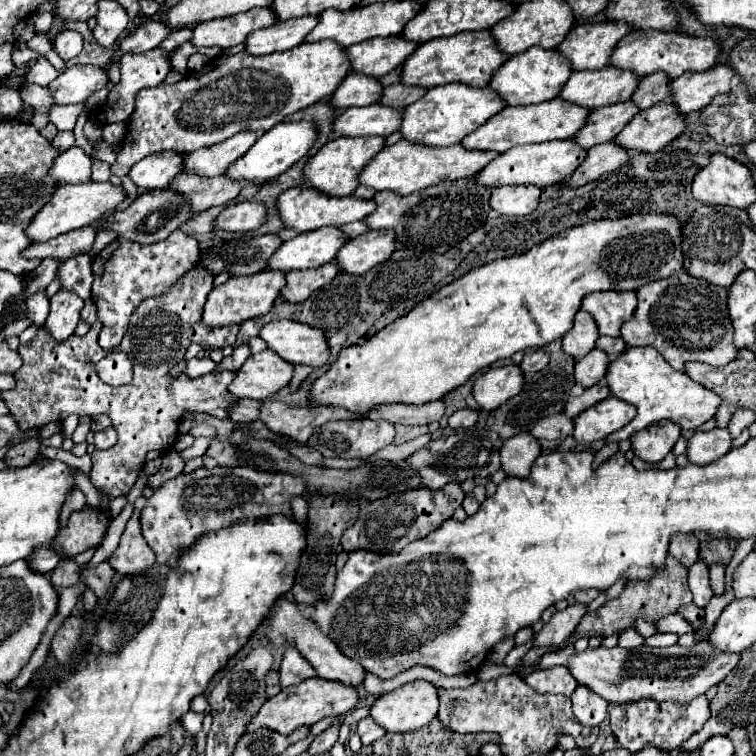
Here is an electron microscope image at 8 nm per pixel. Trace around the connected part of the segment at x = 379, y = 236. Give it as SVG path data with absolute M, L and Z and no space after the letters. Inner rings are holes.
M376 230L366 232L354 240L348 240L342 250L336 254L336 264L344 274L366 274L374 266L388 260L394 252L394 232L392 230Z

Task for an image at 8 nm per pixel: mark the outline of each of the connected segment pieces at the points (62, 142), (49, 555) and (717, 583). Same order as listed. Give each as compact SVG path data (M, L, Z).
M58 132L56 138L52 140L52 144L58 152L64 152L66 148L72 148L74 146L74 132Z
M50 546L36 548L36 552L32 556L34 556L34 560L30 562L30 568L36 570L36 572L42 572L42 574L54 569L58 564L58 560L60 560L60 556Z
M714 564L710 568L710 582L712 582L712 590L716 596L724 594L724 566L722 564Z

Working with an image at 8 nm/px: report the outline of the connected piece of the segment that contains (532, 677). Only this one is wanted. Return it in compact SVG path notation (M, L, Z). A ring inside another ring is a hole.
M554 666L554 668L546 668L546 670L534 670L532 674L528 674L526 684L530 688L534 688L540 694L564 694L564 696L572 696L578 682L576 678L572 678L572 672L566 666Z

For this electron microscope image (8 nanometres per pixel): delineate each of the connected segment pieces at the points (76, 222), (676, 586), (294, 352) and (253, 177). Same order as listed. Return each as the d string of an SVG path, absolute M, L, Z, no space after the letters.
M86 182L76 186L58 186L58 190L52 194L50 202L32 218L28 224L28 238L32 242L44 242L50 238L56 238L58 234L88 226L102 218L106 212L112 212L120 202L124 200L124 190L112 186L110 182Z
M668 556L666 560L666 568L662 570L662 574L656 574L650 582L626 582L622 596L618 596L612 602L606 602L604 606L600 606L596 612L590 612L582 618L582 622L576 626L576 630L572 632L572 636L558 646L558 650L564 650L566 646L574 644L580 638L592 638L592 636L620 636L622 630L634 626L634 622L638 618L646 620L646 622L658 622L660 618L674 614L682 604L690 604L692 602L692 592L688 590L686 584L686 568L682 568L682 564L678 560L674 560L672 556Z
M274 320L260 330L260 338L290 364L320 368L328 362L326 336L312 326L294 320Z
M280 122L272 130L264 132L256 144L238 158L238 162L232 162L228 172L224 172L230 180L250 180L250 182L268 182L282 172L286 172L292 164L296 164L314 144L316 140L316 128L312 122Z

